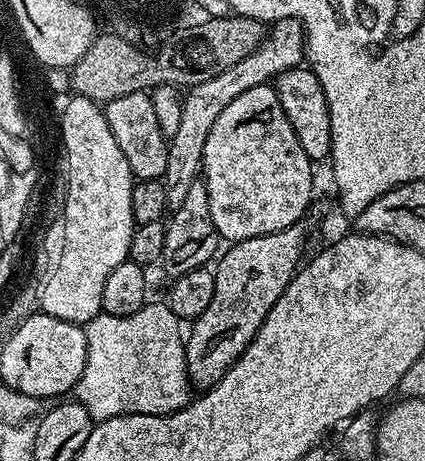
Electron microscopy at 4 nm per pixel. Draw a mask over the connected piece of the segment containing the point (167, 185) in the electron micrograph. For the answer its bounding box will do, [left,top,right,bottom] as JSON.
[162,19,306,209]

